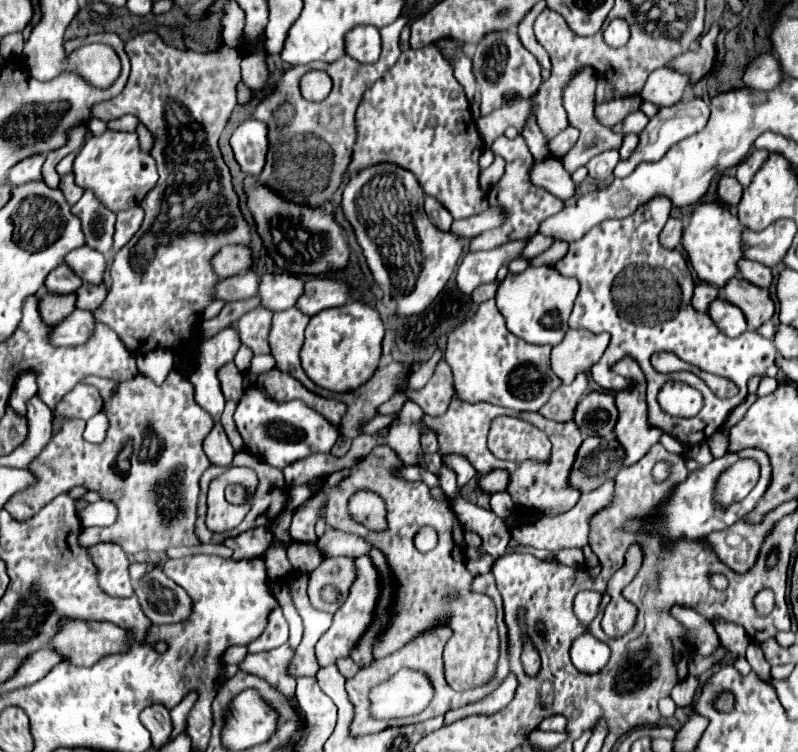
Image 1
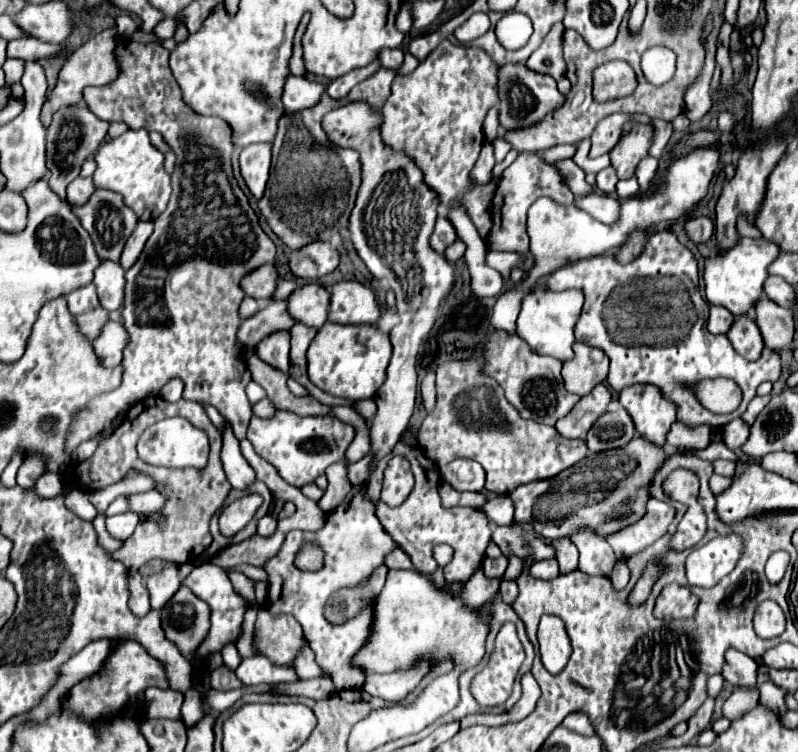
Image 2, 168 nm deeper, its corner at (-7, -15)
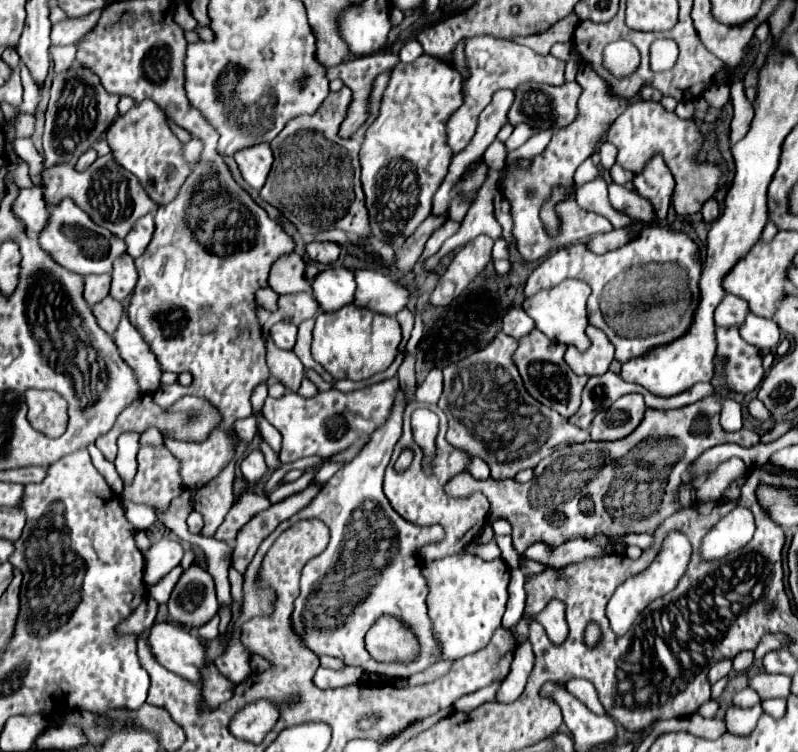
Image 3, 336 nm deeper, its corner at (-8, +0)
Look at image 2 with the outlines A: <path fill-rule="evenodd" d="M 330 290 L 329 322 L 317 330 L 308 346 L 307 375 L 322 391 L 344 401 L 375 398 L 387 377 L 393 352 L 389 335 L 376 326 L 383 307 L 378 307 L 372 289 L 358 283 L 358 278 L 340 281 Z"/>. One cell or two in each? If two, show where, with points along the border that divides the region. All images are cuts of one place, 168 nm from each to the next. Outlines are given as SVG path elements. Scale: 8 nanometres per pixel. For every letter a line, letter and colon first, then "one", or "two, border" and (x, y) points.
A: two, border (329, 322), (352, 324), (375, 325)

